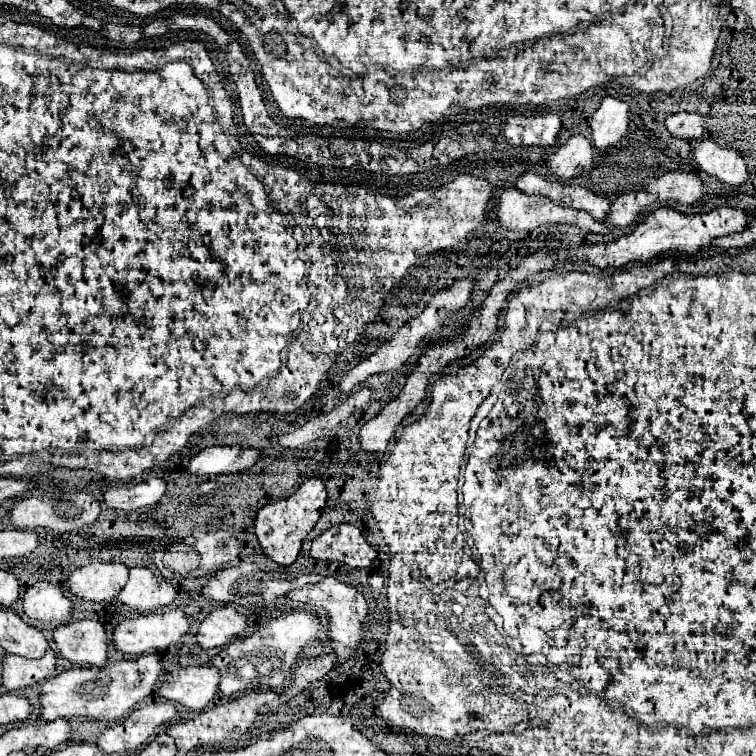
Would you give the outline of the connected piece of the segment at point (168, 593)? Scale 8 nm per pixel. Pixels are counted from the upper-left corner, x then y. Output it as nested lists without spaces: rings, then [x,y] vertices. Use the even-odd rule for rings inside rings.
[[[134,567],[134,569],[130,569],[130,579],[128,579],[126,587],[118,593],[118,601],[134,611],[154,611],[154,609],[170,605],[176,599],[176,595],[178,595],[178,591],[164,577],[154,575],[146,567]]]

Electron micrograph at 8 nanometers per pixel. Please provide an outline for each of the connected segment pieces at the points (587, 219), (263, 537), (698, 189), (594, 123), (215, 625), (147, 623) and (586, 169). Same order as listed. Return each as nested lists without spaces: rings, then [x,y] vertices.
[[[504,189],[498,203],[496,203],[496,215],[498,221],[502,223],[502,227],[506,229],[534,229],[540,225],[550,225],[550,223],[568,223],[568,225],[576,225],[578,229],[582,229],[584,233],[610,233],[614,227],[608,227],[604,221],[594,221],[586,211],[576,211],[570,207],[560,207],[554,201],[546,199],[546,197],[538,197],[538,195],[524,195],[518,189]]]
[[[316,477],[306,479],[298,487],[298,491],[294,495],[290,495],[288,499],[264,505],[256,513],[256,523],[254,523],[254,533],[258,537],[258,543],[260,543],[262,551],[264,551],[264,555],[270,557],[274,563],[278,563],[282,567],[292,565],[296,561],[300,549],[302,549],[302,541],[314,529],[324,505],[326,505],[324,481],[316,479]]]
[[[666,173],[646,187],[650,195],[662,201],[676,201],[680,205],[692,205],[702,197],[702,179],[698,173]]]
[[[604,97],[590,119],[592,143],[596,149],[614,145],[628,129],[628,105],[614,97]]]
[[[224,605],[216,607],[200,625],[194,635],[200,647],[204,649],[222,649],[230,641],[242,637],[246,631],[246,617],[240,615],[234,607]]]
[[[180,609],[164,613],[140,615],[114,625],[112,645],[116,651],[128,655],[146,655],[150,651],[164,651],[190,631],[190,621]]]
[[[574,135],[548,159],[548,169],[556,177],[556,181],[566,181],[570,177],[588,175],[592,169],[594,147],[590,139],[582,135]]]

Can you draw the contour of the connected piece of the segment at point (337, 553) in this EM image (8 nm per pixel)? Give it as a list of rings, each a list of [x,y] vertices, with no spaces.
[[[338,523],[312,541],[310,557],[322,561],[342,561],[348,567],[364,569],[376,559],[376,551],[366,543],[362,531],[350,523]]]

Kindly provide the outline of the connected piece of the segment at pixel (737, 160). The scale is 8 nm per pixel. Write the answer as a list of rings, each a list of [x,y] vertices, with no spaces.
[[[704,135],[704,139],[694,143],[692,153],[694,153],[694,161],[700,171],[704,171],[724,183],[744,185],[746,179],[750,177],[750,171],[746,167],[746,161],[742,159],[742,155],[738,151],[720,147],[708,135]]]

